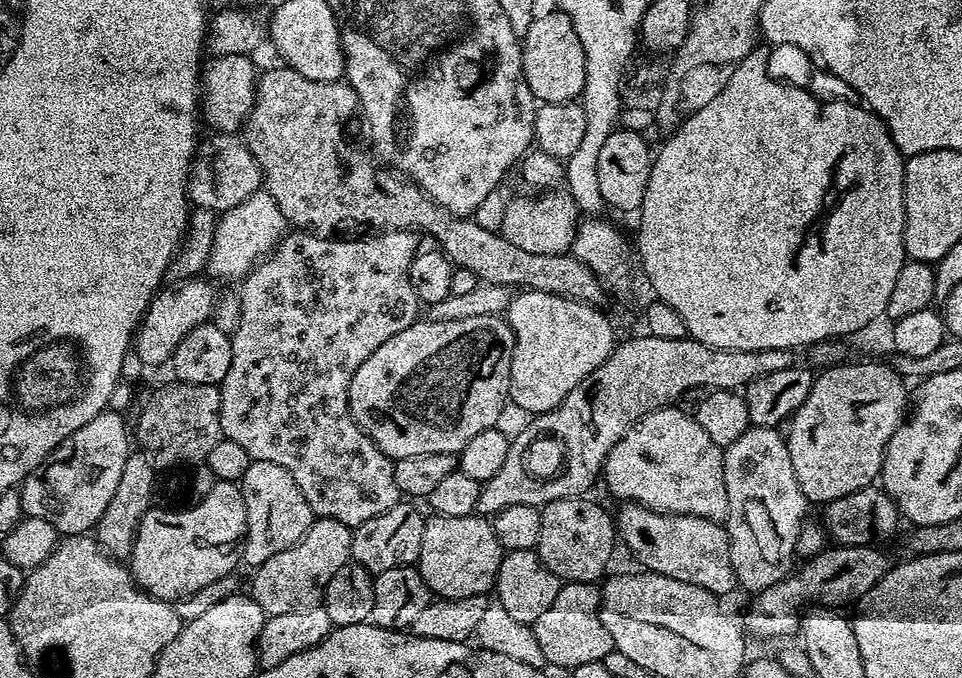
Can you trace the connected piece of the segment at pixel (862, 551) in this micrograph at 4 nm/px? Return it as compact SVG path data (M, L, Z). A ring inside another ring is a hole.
M872 544L828 546L816 556L805 559L794 574L751 597L752 605L742 619L747 635L776 641L792 638L800 627L802 610L809 606L840 610L843 604L855 605L893 567L894 560L880 548L883 547Z

